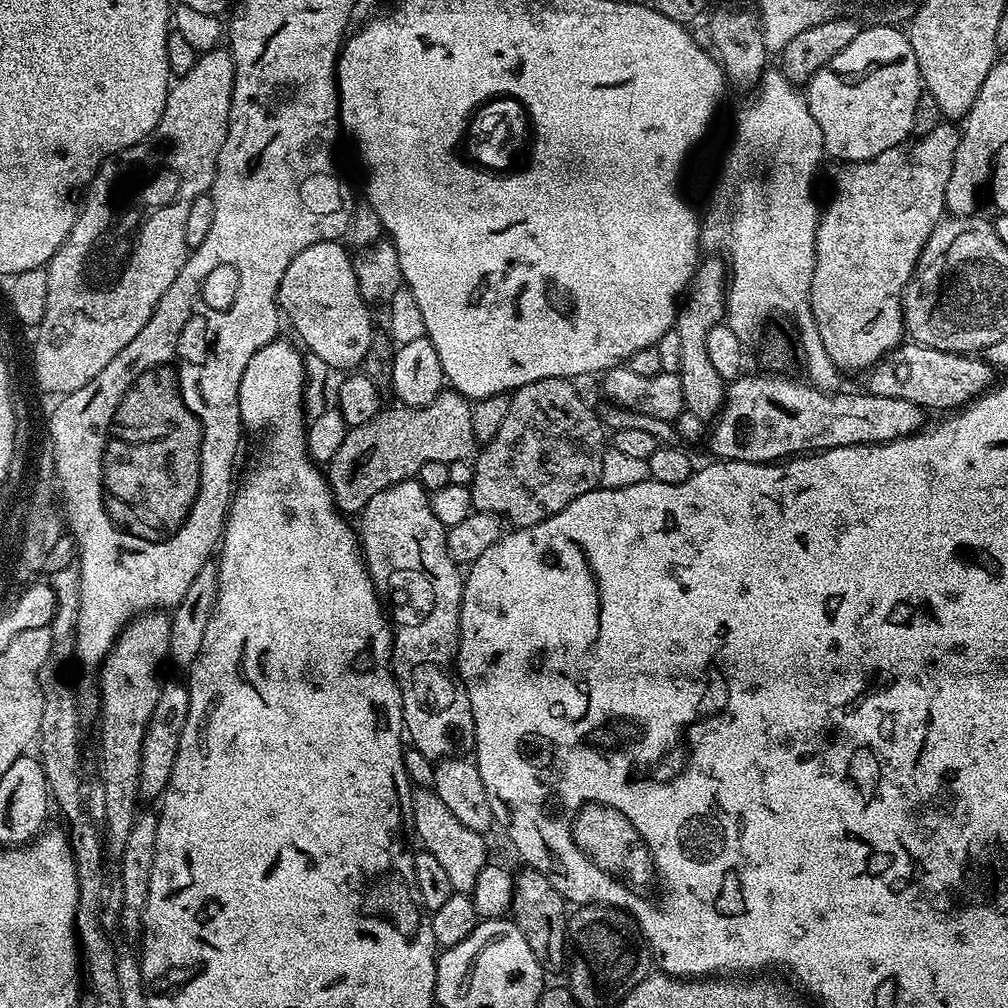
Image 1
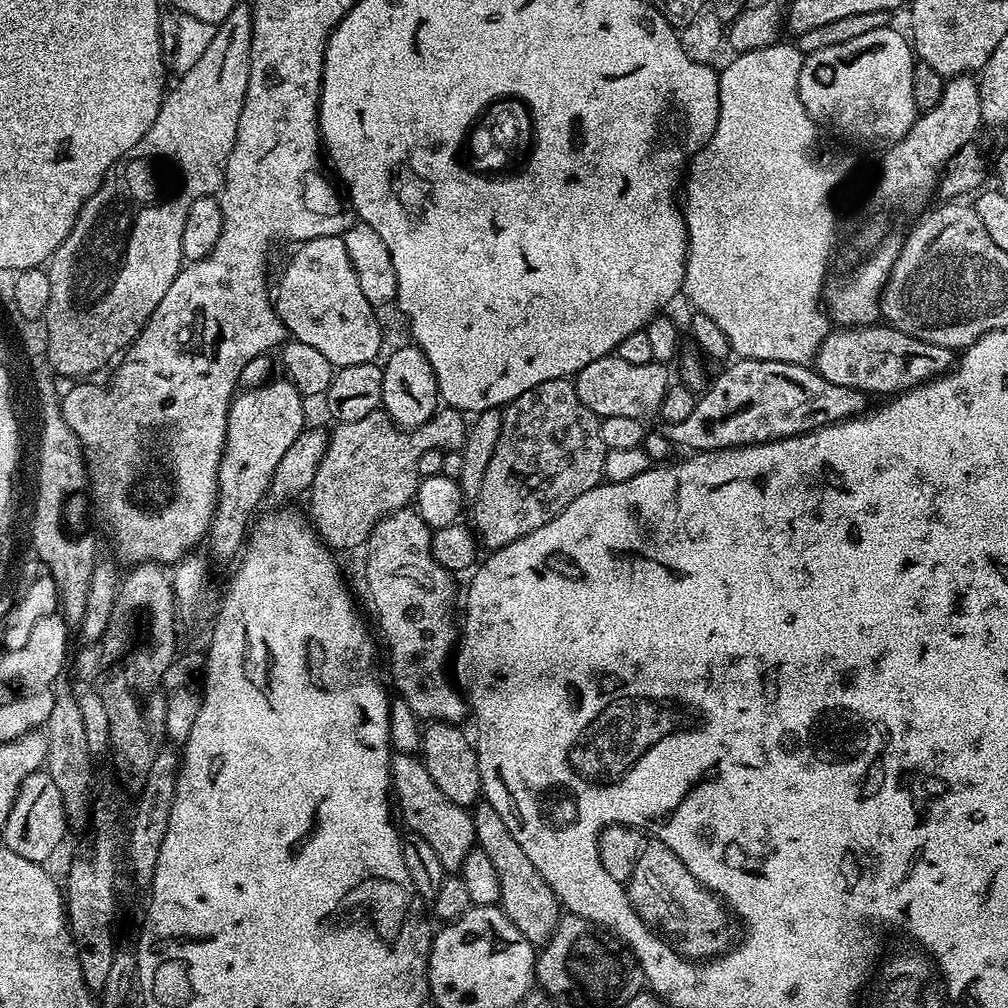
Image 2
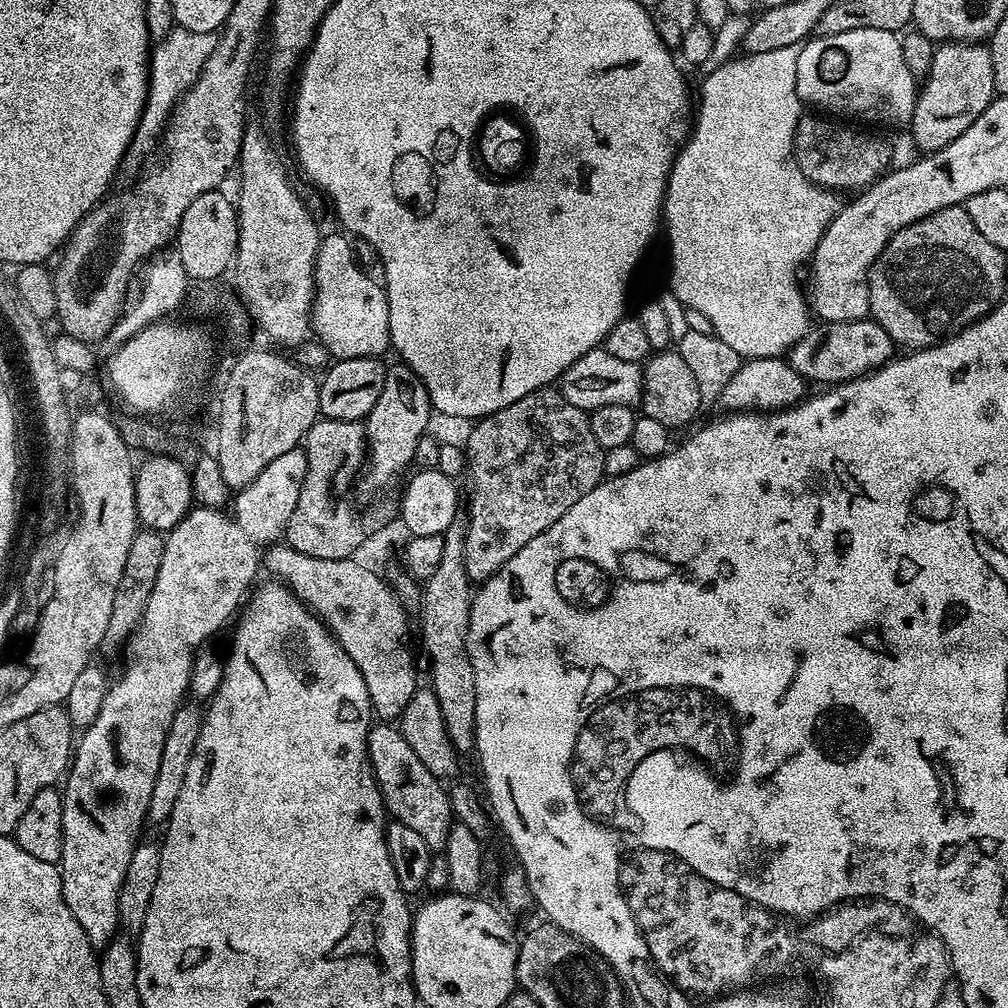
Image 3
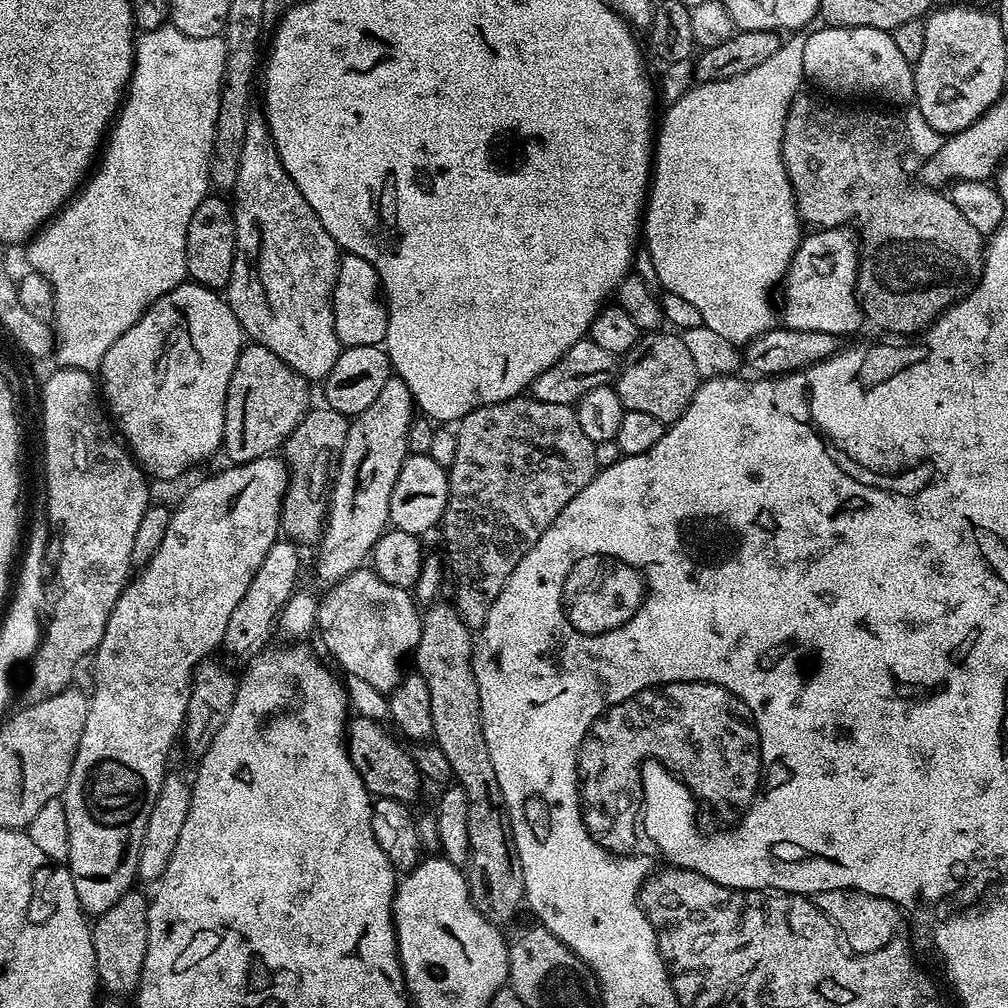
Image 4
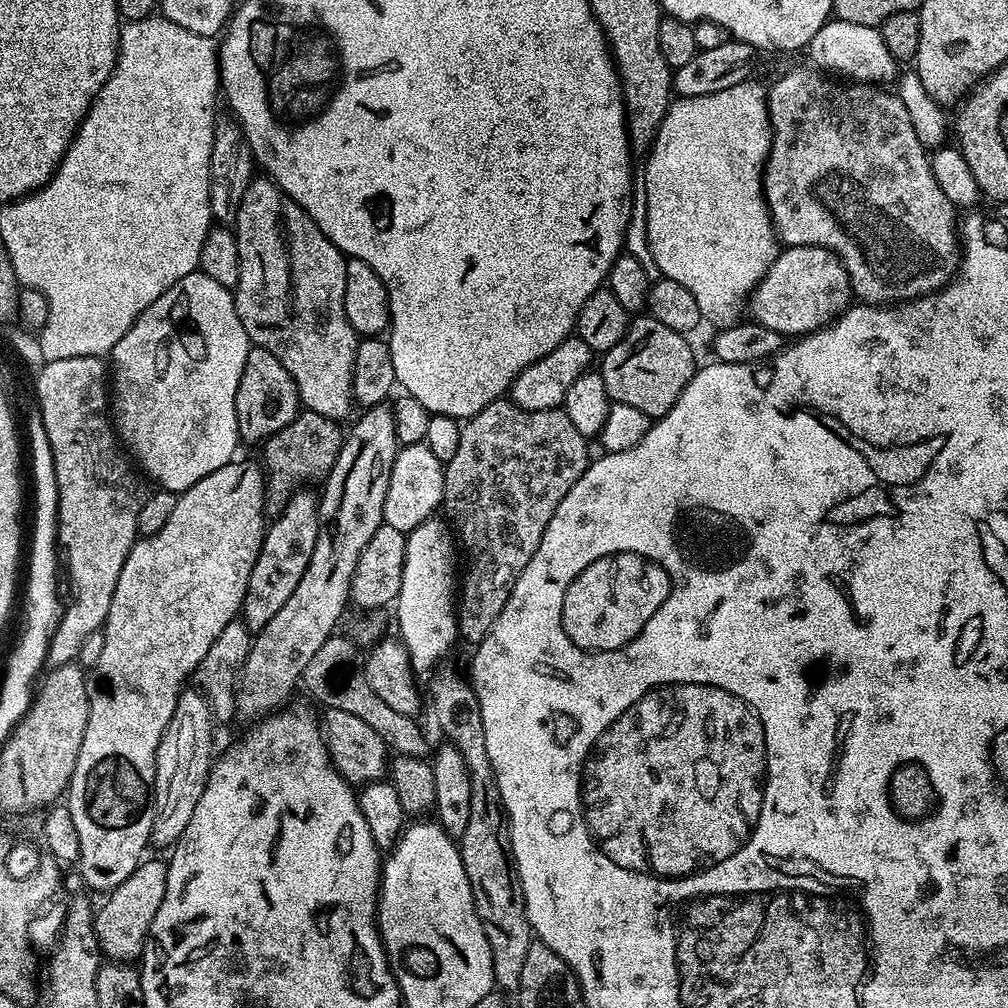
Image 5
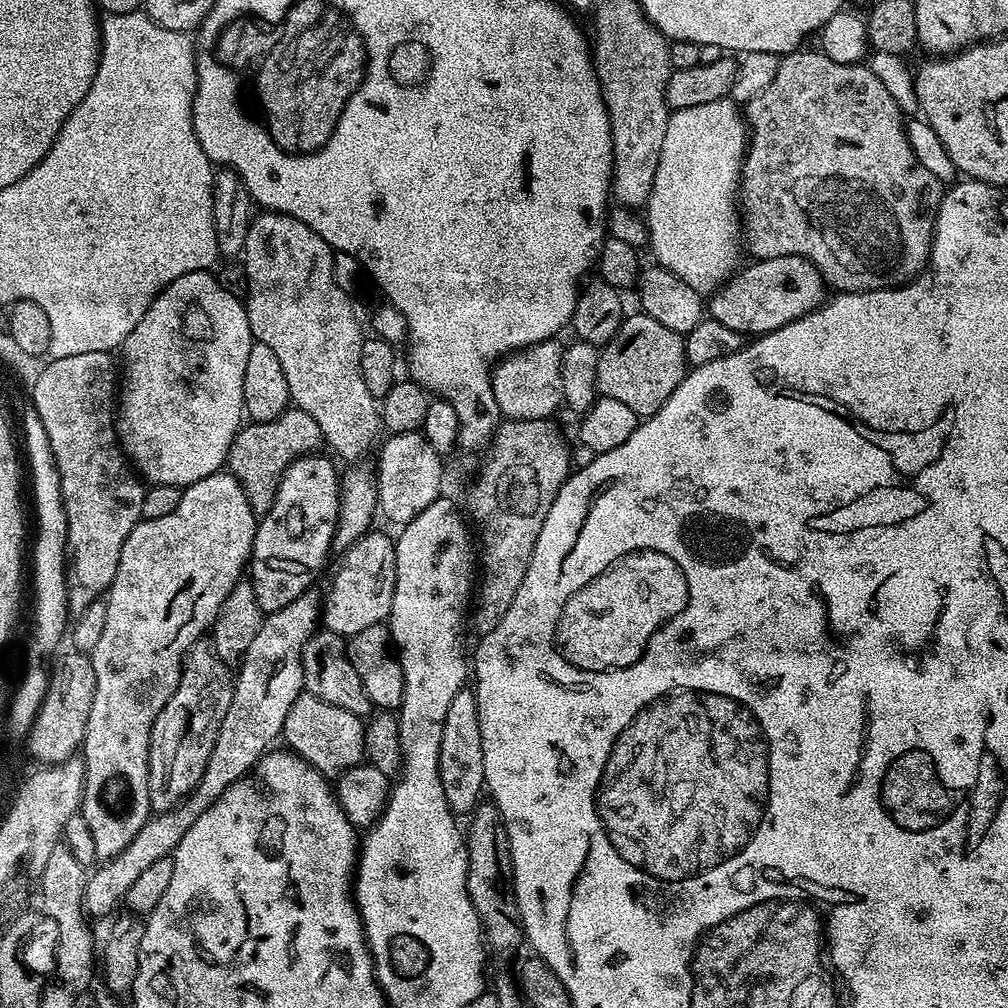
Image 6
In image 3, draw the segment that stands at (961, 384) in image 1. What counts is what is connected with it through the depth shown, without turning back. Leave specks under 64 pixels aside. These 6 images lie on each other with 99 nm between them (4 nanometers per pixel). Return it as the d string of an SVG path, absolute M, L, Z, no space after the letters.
M871 318L847 320L846 322L817 323L809 328L804 337L786 353L786 361L805 381L812 380L816 386L845 384L859 376L884 367L894 356L890 334Z

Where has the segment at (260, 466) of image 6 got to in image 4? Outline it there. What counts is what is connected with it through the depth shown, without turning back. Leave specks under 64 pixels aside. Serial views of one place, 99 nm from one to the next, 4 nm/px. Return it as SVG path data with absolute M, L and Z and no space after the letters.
M321 406L309 410L282 447L282 459L288 465L288 489L280 507L280 527L283 535L297 545L319 545L328 518L328 497L334 483L334 469L344 439L348 433L349 417L338 410Z

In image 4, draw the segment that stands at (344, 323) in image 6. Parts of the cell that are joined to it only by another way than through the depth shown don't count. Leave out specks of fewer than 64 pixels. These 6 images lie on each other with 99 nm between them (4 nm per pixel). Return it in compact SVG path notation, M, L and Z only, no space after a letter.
M260 110L248 113L234 195L236 200L232 204L232 217L236 223L236 257L226 287L230 310L234 310L249 341L272 350L286 362L286 366L292 367L307 381L323 382L334 370L342 351L340 339L334 330L332 309L332 295L336 289L336 276L340 273L342 252L337 248L334 238L326 234L326 226L318 222L318 214L310 210L310 202L302 198L302 190L298 190L290 174L286 174L268 129L268 121Z

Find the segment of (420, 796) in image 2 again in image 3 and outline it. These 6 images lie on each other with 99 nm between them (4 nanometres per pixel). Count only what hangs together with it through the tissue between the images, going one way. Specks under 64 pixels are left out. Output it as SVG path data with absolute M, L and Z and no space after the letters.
M373 723L368 732L368 757L387 815L416 831L431 852L443 853L448 835L452 833L454 817L452 802L441 777L430 774L430 770L422 766L422 758L414 754L410 742L406 742L395 723Z

